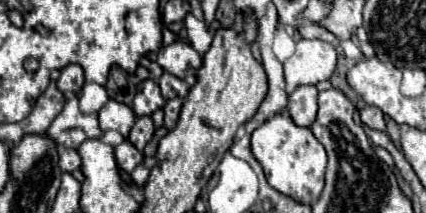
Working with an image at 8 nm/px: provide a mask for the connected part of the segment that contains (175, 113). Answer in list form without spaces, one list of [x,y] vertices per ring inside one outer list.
[[[176,97],[176,99],[168,99],[166,105],[164,105],[164,127],[170,131],[176,127],[178,123],[178,117],[180,117],[180,109],[182,109],[182,99]]]

